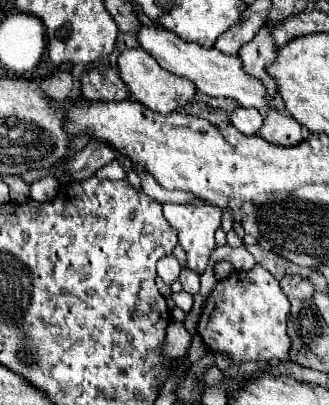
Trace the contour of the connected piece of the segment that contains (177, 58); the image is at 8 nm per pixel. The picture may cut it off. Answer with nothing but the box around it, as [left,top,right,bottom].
[136,25,278,113]

